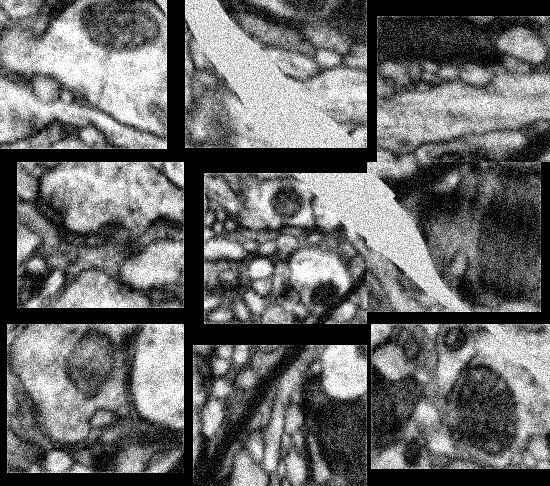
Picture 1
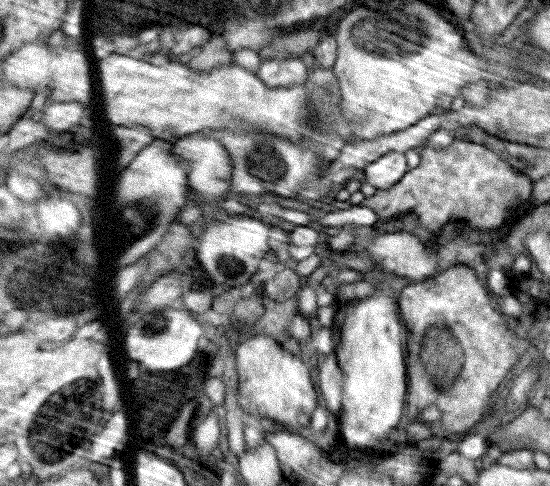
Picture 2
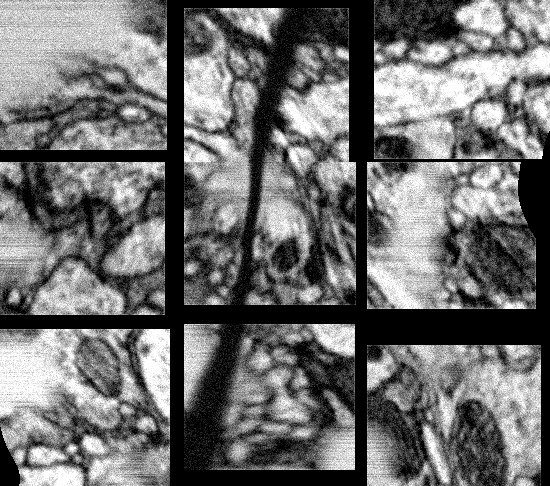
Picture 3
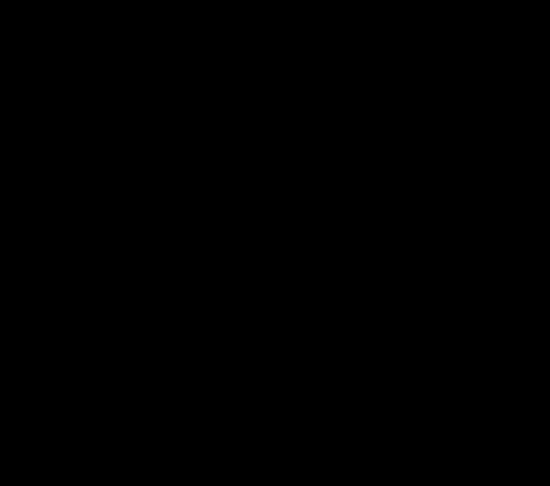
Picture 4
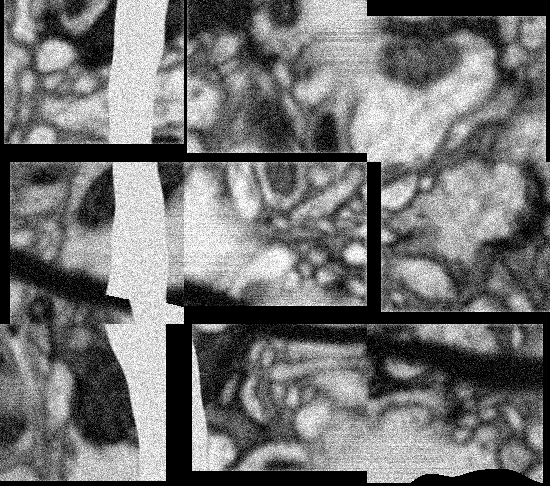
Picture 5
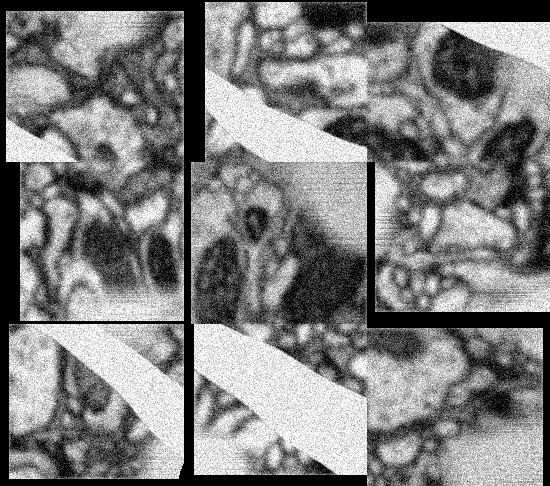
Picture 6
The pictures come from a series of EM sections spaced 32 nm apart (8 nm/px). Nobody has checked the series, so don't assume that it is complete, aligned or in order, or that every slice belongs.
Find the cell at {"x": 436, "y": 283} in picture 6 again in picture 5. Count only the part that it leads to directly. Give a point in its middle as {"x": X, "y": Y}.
{"x": 293, "y": 397}

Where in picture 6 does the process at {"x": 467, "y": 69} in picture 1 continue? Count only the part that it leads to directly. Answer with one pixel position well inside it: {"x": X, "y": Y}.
{"x": 302, "y": 48}

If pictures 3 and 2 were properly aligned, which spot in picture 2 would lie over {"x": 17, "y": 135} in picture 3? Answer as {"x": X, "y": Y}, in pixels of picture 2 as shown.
{"x": 538, "y": 159}

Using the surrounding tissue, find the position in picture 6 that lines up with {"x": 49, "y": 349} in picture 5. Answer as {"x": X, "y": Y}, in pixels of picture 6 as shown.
{"x": 285, "y": 250}

